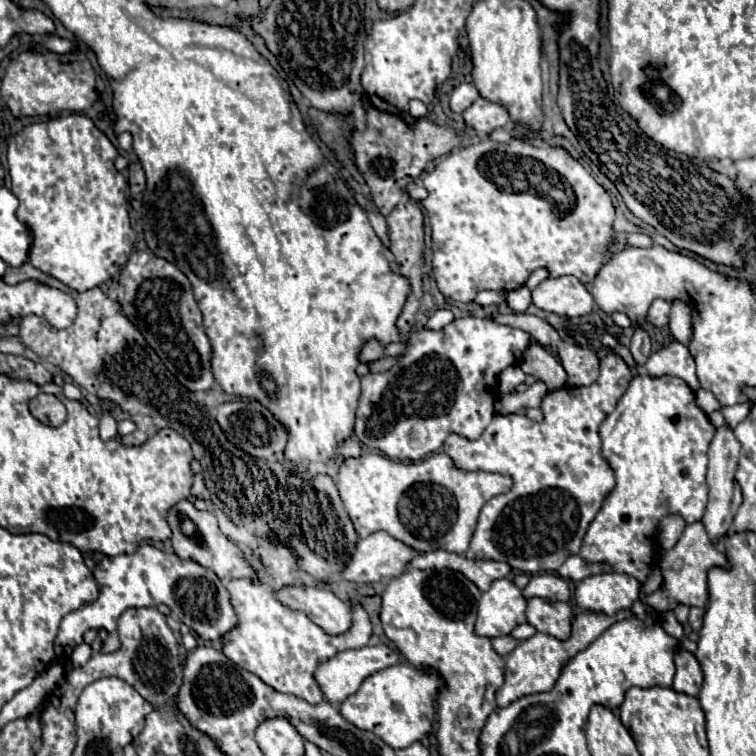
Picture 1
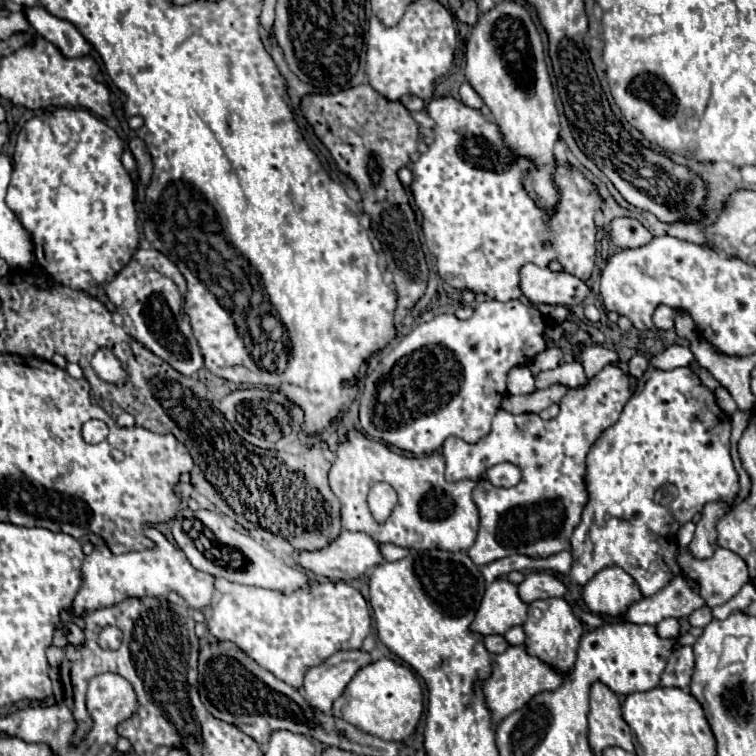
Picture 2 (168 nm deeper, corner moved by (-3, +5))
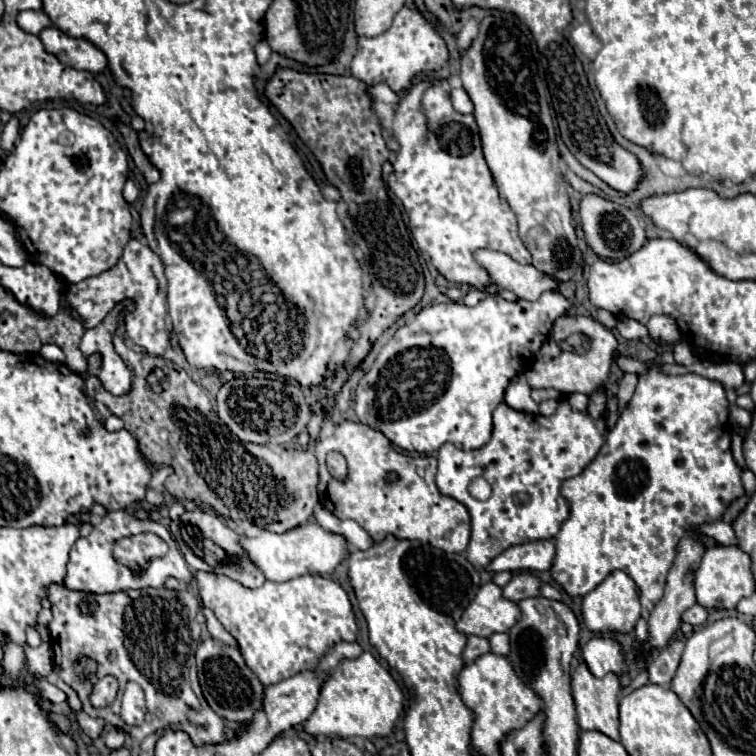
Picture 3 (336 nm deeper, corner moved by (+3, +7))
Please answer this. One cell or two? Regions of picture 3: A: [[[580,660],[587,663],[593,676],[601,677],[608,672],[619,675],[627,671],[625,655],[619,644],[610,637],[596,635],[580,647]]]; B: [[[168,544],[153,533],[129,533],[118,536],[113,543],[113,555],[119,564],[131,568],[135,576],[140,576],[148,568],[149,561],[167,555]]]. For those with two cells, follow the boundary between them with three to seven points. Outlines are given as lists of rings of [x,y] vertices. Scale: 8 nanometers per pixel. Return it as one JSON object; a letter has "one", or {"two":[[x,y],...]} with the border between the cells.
{"A":"one","B":"one"}

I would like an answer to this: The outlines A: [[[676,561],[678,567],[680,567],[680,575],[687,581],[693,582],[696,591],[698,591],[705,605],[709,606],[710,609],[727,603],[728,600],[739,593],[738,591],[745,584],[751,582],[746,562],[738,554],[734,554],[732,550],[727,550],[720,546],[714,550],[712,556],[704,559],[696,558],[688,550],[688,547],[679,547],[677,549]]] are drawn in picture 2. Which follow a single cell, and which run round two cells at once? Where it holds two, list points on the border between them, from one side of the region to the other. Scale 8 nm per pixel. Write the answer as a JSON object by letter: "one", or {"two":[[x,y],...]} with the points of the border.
{"A":"one"}

